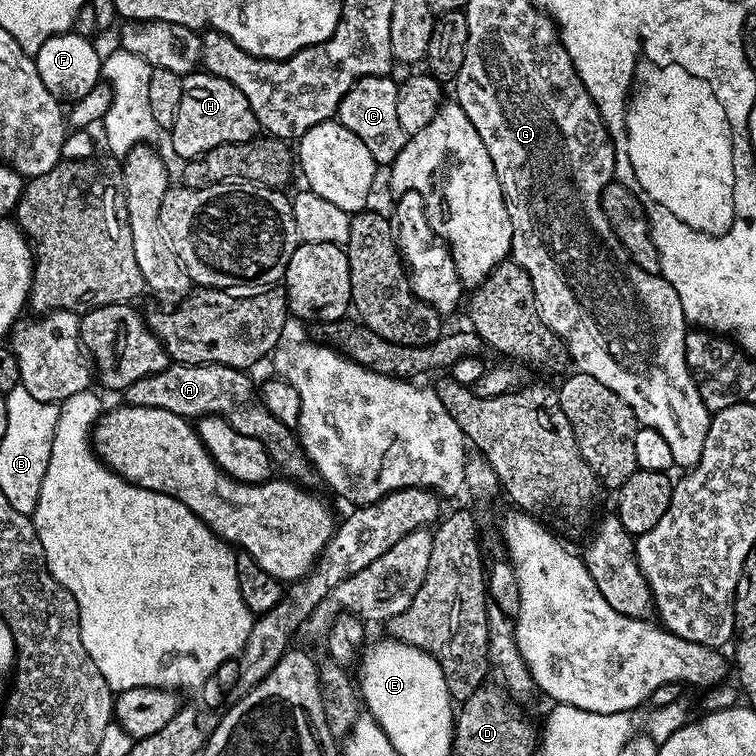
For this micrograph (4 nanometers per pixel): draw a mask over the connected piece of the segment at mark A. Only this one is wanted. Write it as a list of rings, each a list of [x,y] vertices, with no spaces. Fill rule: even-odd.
[[[169,363],[166,370],[155,372],[152,376],[138,378],[130,386],[126,386],[122,393],[123,403],[133,404],[134,406],[150,406],[151,408],[161,408],[170,410],[170,414],[178,414],[185,418],[199,418],[201,416],[221,416],[238,434],[246,434],[250,438],[258,438],[262,442],[264,449],[268,451],[268,458],[277,469],[280,468],[285,477],[293,482],[299,482],[301,485],[311,485],[312,476],[314,478],[314,469],[309,456],[304,453],[303,446],[300,445],[300,437],[293,429],[283,425],[267,409],[264,401],[258,395],[257,389],[252,389],[252,380],[248,377],[247,371],[221,364],[178,364]]]

